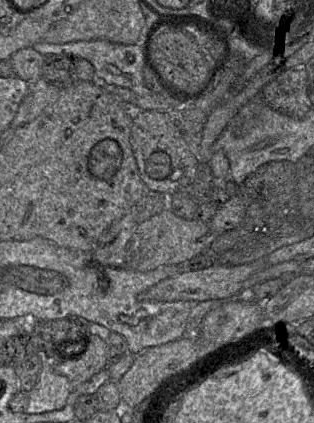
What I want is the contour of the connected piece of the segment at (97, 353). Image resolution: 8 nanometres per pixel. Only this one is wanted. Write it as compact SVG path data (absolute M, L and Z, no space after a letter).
M89 333L86 339L79 339L78 341L86 340L87 347L82 351L73 351L72 357L66 356L62 361L55 363L53 365L53 370L60 375L65 376L71 383L72 390L83 382L89 380L93 375L100 372L103 369L106 369L108 366L107 360L107 346L108 342L106 341L105 334L102 333Z

